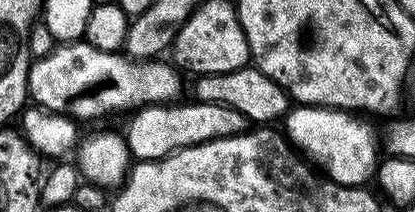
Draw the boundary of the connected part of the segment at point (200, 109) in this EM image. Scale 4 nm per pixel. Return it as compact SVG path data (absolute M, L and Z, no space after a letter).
M176 102L171 106L158 104L145 106L131 113L126 139L131 159L136 162L161 160L182 148L193 148L195 144L205 144L218 138L238 136L245 131L244 115L225 104L202 104Z

